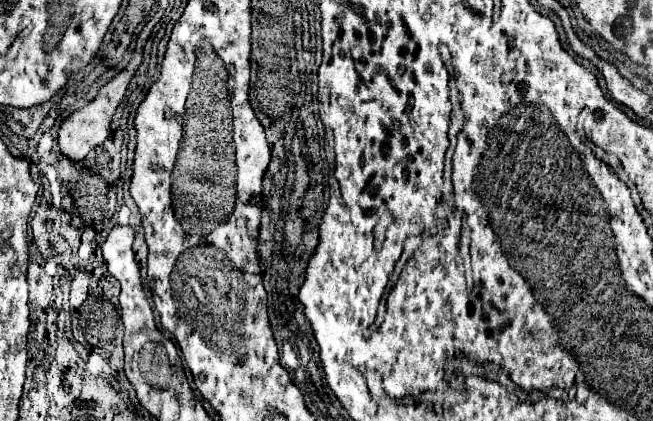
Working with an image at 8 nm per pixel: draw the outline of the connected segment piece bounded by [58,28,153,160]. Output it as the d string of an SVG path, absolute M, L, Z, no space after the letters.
M143 28L137 36L136 45L132 52L132 58L130 62L128 62L128 66L126 66L120 74L116 74L108 84L104 84L104 86L98 90L98 96L96 96L92 102L88 102L84 108L80 108L78 112L70 114L70 116L62 122L60 132L58 132L58 146L60 146L60 150L62 150L64 156L68 156L68 158L72 158L72 160L82 160L82 158L88 156L88 152L90 152L92 148L100 146L100 144L108 138L112 114L116 112L120 100L124 98L124 92L126 92L126 88L128 88L128 82L132 80L134 72L138 70L138 66L140 66L143 61L143 48L146 41L150 38L152 31L153 30L144 30Z

